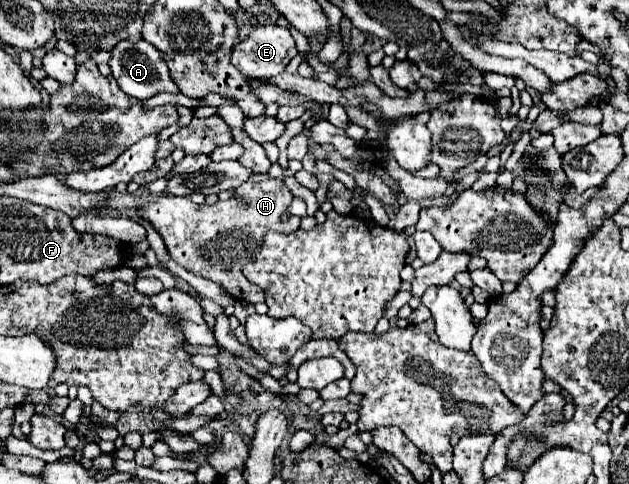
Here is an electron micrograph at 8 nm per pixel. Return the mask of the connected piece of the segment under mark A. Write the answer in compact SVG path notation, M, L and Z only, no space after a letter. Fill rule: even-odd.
M120 41L120 45L114 47L112 51L112 59L110 59L110 69L112 69L112 77L118 81L120 89L130 95L136 97L140 101L150 99L162 91L168 93L180 93L180 89L176 89L176 83L172 83L172 75L168 73L168 65L164 65L164 57L160 57L160 51L154 45L148 45L148 41Z

